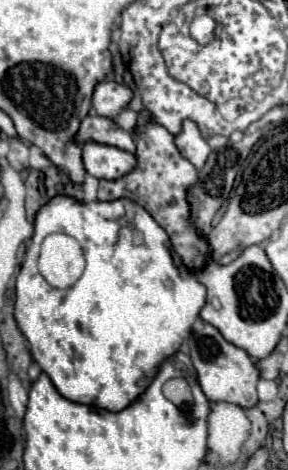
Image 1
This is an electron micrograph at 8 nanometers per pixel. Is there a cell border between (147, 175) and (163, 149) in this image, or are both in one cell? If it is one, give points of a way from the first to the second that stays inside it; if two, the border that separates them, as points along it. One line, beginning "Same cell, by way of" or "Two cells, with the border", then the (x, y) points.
Same cell, by way of (149, 168), (152, 151)

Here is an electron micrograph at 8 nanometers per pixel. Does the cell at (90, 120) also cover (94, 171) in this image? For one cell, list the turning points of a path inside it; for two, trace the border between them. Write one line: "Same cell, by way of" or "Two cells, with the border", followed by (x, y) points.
Two cells, with the border (82, 144), (86, 143), (87, 141), (96, 141), (97, 143), (112, 145), (113, 147), (124, 149), (129, 153), (135, 154)

